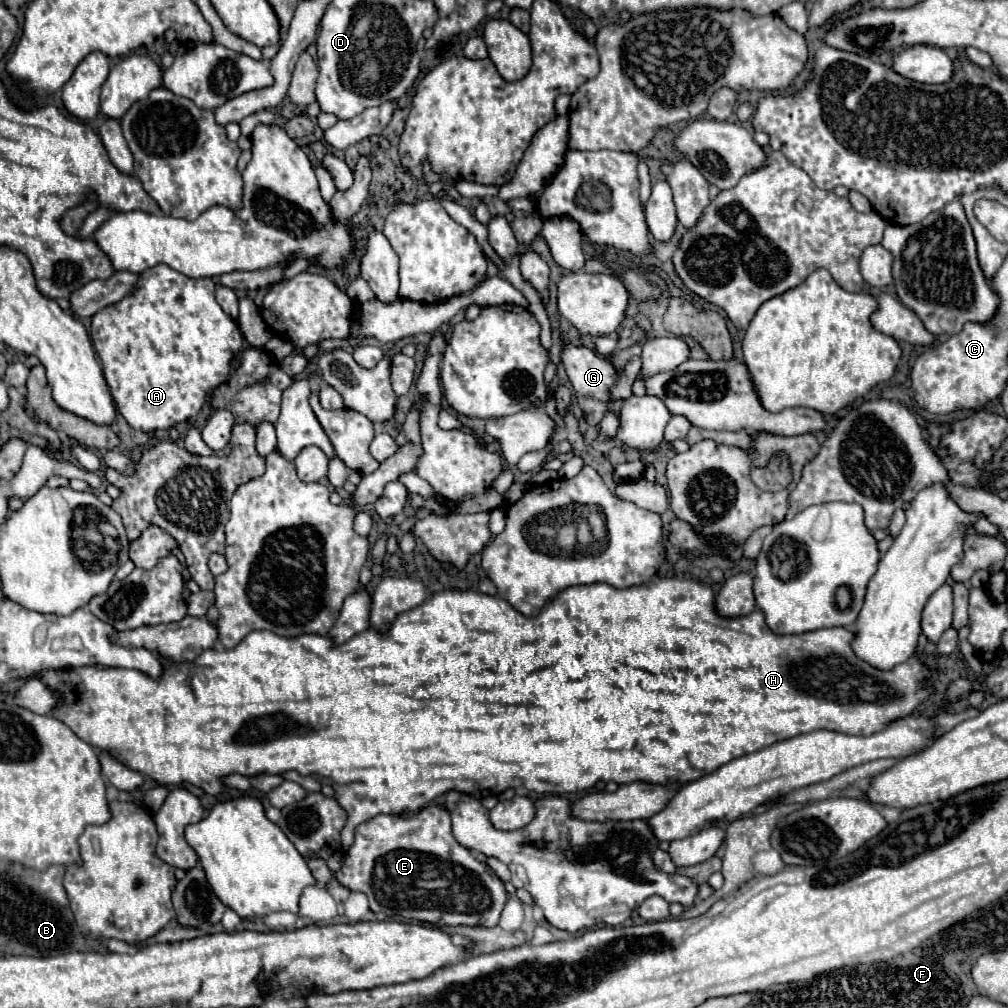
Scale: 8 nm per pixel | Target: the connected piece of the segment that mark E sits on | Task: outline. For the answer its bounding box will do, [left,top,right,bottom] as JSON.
[335,805,509,927]

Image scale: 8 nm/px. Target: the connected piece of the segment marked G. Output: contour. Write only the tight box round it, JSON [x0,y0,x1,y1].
[561,345,623,421]

